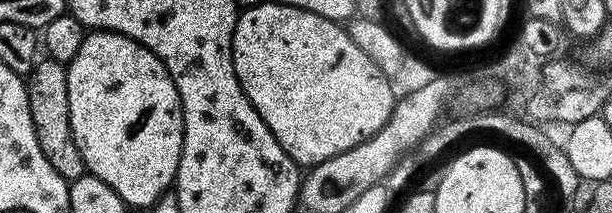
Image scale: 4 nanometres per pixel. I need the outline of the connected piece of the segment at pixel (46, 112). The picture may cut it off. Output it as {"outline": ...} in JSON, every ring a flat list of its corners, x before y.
{"outline":[[45,56,39,57,25,79,28,96,28,112,32,112,32,128,36,128,36,140,40,140,40,152,60,172,67,184,75,182,88,171,84,164,84,156,80,156,80,148,76,148,76,140,72,136,72,124,68,116,68,76,63,63]]}

